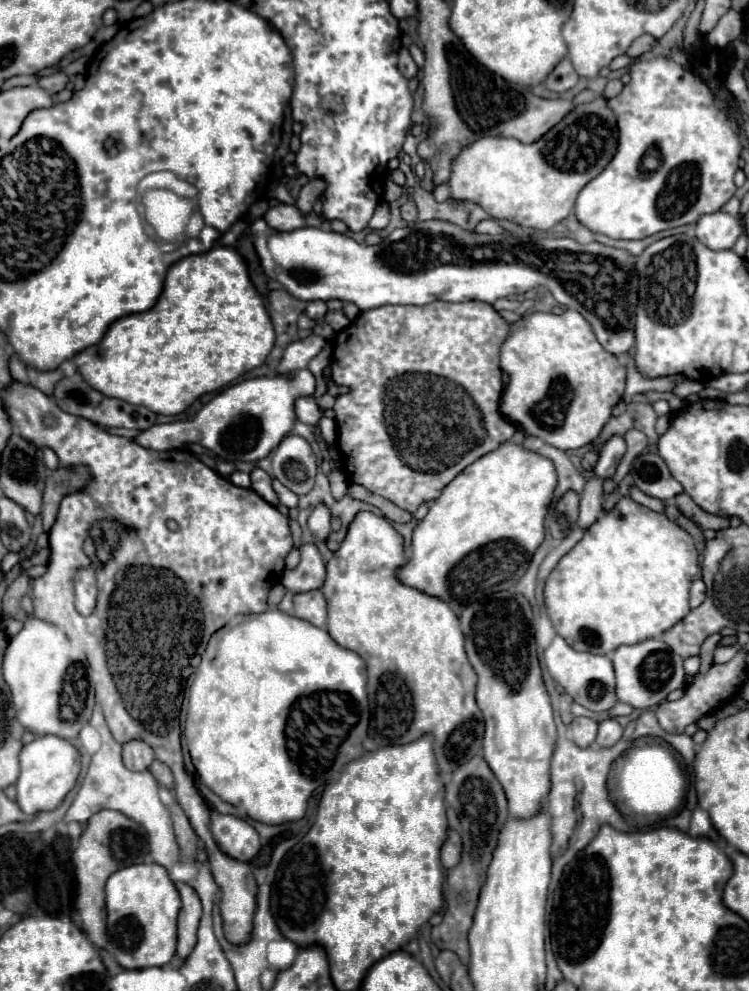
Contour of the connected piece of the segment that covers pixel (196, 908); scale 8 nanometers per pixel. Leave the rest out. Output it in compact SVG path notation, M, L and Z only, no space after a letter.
M178 885L180 897L182 897L182 911L178 917L178 957L186 959L194 945L198 943L198 925L202 917L202 905L198 901L198 895L192 887L188 885Z

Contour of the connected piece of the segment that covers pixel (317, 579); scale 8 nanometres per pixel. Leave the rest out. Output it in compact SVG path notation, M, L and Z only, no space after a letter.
M314 543L300 547L300 563L292 571L284 571L282 585L292 593L302 593L310 589L320 589L324 585L324 561Z

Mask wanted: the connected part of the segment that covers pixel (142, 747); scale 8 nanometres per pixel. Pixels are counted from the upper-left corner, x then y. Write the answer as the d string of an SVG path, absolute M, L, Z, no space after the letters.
M128 741L122 745L122 757L124 757L124 765L130 771L146 771L154 757L154 751L150 745L146 745L144 741Z

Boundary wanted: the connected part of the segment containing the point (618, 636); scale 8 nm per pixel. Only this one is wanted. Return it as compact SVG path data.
M622 497L606 515L590 525L582 541L560 559L546 581L544 597L558 635L578 651L606 655L620 645L634 645L650 637L660 637L686 617L690 613L688 591L698 573L698 551L692 537L664 513L656 513L630 497Z

